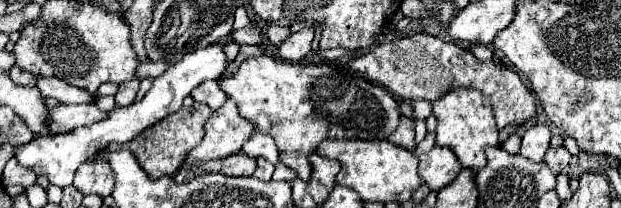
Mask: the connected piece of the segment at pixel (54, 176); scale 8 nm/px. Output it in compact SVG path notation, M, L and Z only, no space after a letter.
M212 44L206 48L198 48L190 54L186 54L180 62L176 62L174 66L170 66L162 76L158 76L152 84L152 88L146 92L146 96L140 102L128 104L128 106L116 106L108 118L94 122L92 126L80 126L72 132L64 132L64 134L56 134L56 136L38 136L34 138L34 142L28 142L24 146L16 146L16 160L20 162L20 166L26 166L30 170L34 170L36 174L42 174L50 180L50 184L56 184L60 188L66 188L72 184L74 180L74 172L76 168L94 152L104 150L108 144L118 142L130 142L132 138L136 138L138 134L142 134L148 126L156 124L158 120L162 120L164 116L176 112L182 106L182 100L202 82L206 80L218 80L224 72L224 68L228 66L224 50L220 44Z

